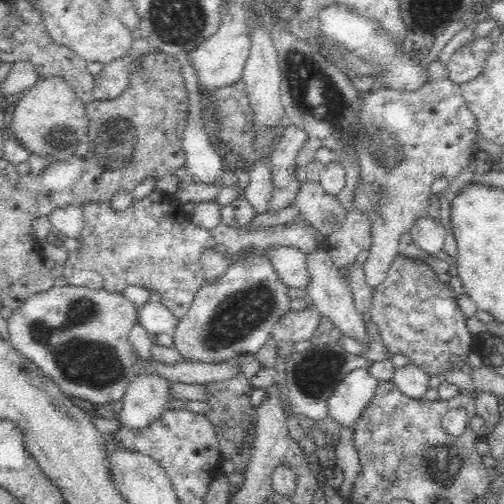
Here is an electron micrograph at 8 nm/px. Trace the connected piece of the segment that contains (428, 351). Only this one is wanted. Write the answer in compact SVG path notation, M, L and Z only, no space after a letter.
M398 254L398 258L392 262L388 270L388 276L374 288L370 316L372 316L372 324L380 332L380 338L388 350L388 356L402 354L410 358L410 362L422 366L430 378L434 376L444 378L444 374L460 372L470 354L484 356L480 354L482 340L478 340L468 330L468 318L464 318L462 310L458 308L458 294L450 288L450 282L440 282L436 272L418 258L406 258L404 254Z

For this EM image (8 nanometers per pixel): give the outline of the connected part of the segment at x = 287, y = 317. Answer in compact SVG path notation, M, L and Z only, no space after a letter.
M316 308L306 310L288 310L274 326L274 336L278 340L292 338L294 342L312 340L320 326L320 314Z

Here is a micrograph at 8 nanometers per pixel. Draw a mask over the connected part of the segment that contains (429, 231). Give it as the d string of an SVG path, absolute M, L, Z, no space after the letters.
M424 218L410 230L412 244L418 250L428 252L430 256L436 256L438 252L444 250L444 242L446 242L448 234L450 232L446 232L444 226L440 222L436 222L434 218Z

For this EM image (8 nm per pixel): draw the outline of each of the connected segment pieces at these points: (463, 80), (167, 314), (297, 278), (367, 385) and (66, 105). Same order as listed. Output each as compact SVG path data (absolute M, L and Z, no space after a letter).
M488 36L462 46L448 62L448 78L458 82L460 86L472 82L484 72L484 66L488 64L492 50L494 50L494 40L490 40Z
M150 298L136 310L136 316L138 316L138 324L152 338L158 334L170 336L170 334L174 334L174 328L178 326L172 312L162 302L154 302Z
M268 246L262 250L262 256L266 256L284 286L296 290L308 284L306 254L302 254L296 246Z
M358 366L350 370L342 382L334 388L328 400L328 412L340 426L350 426L360 416L360 412L370 404L376 394L378 380L372 376L372 370L366 366Z
M64 78L38 80L14 102L8 116L8 132L26 150L40 156L58 156L58 152L76 152L76 146L86 140L90 126L90 116L86 104L76 94L74 86Z

